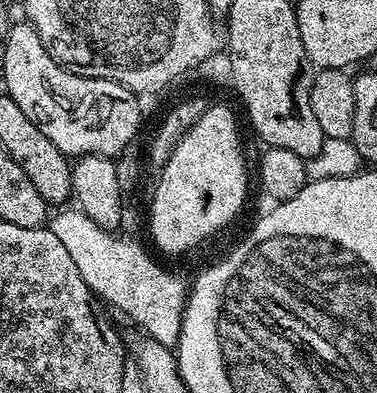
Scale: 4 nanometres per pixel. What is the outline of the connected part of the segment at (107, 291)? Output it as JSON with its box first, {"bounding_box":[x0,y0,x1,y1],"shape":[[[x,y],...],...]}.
{"bounding_box":[50,207,186,347],"shape":[[[64,207],[59,210],[60,213],[51,218],[50,227],[58,239],[69,253],[70,259],[78,266],[78,275],[86,279],[86,283],[92,288],[93,293],[105,306],[117,309],[120,313],[129,313],[138,324],[144,325],[143,332],[149,337],[153,337],[158,343],[169,347],[175,346],[180,339],[180,328],[184,318],[184,302],[186,300],[186,285],[183,285],[174,274],[168,269],[163,269],[142,246],[136,241],[131,241],[128,237],[119,237],[119,232],[111,229],[98,227],[94,219],[90,219],[86,214],[80,212],[79,208]]]}

